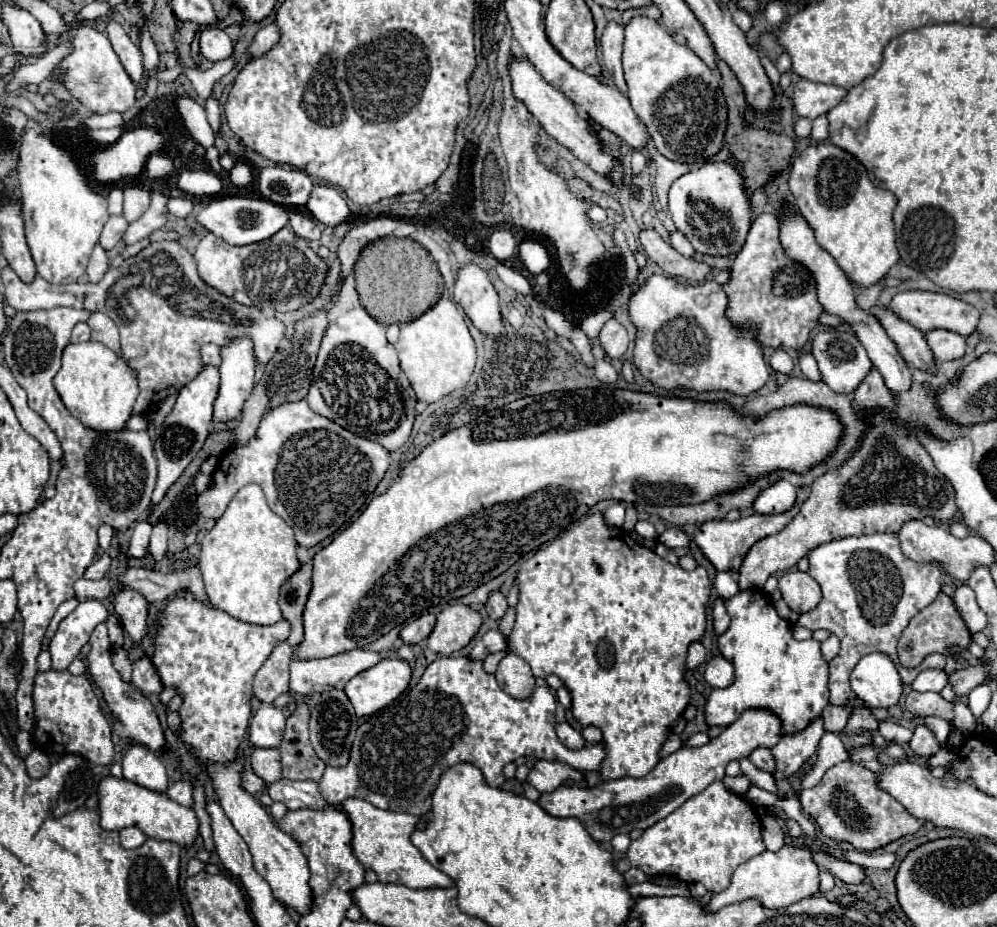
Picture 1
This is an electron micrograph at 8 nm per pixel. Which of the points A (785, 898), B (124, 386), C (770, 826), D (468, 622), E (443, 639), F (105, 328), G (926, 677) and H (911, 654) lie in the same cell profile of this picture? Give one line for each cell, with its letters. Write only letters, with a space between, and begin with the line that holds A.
A
B
C
D E
F
G
H

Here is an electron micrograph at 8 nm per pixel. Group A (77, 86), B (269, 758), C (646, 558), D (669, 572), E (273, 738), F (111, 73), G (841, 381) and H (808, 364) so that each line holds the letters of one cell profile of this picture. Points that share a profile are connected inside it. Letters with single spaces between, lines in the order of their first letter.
A F
B
C D
E
G
H

